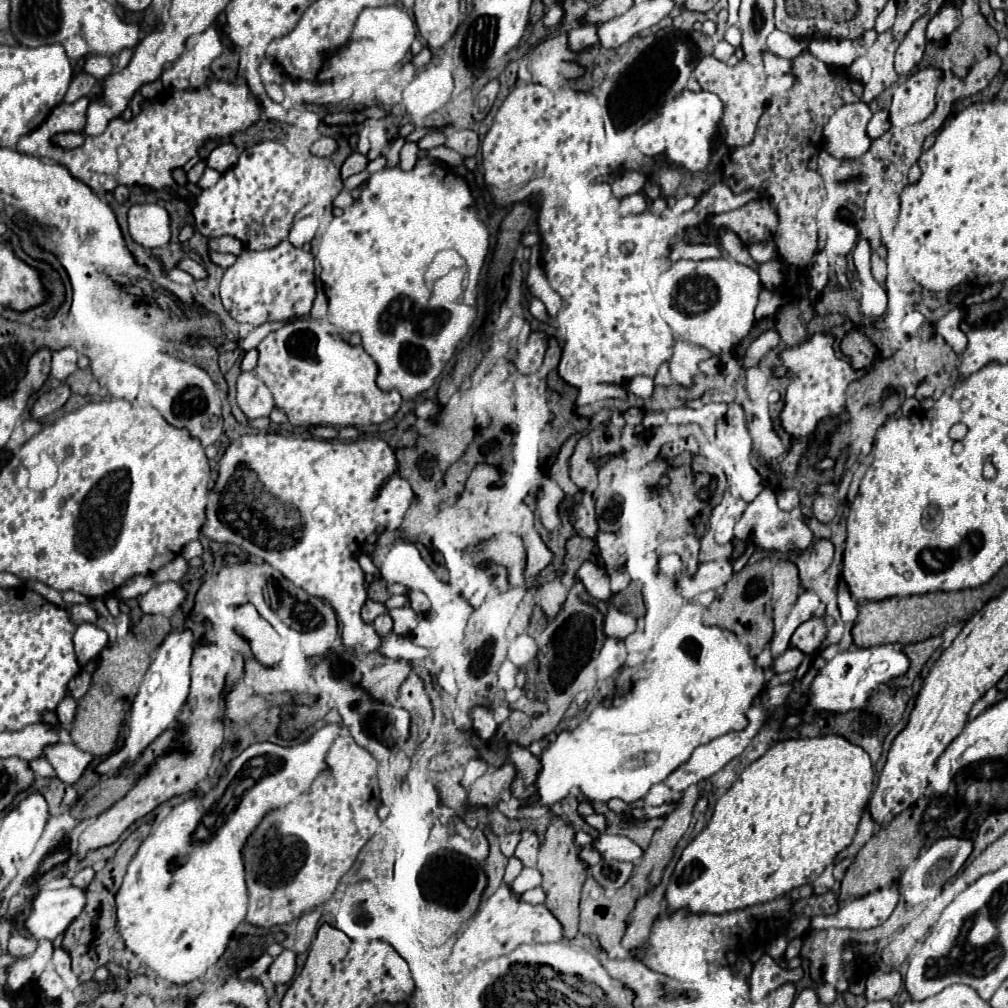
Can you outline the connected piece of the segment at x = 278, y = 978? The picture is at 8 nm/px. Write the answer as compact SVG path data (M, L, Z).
M286 949L274 959L274 963L266 975L272 983L290 983L294 973L296 973L296 953Z

